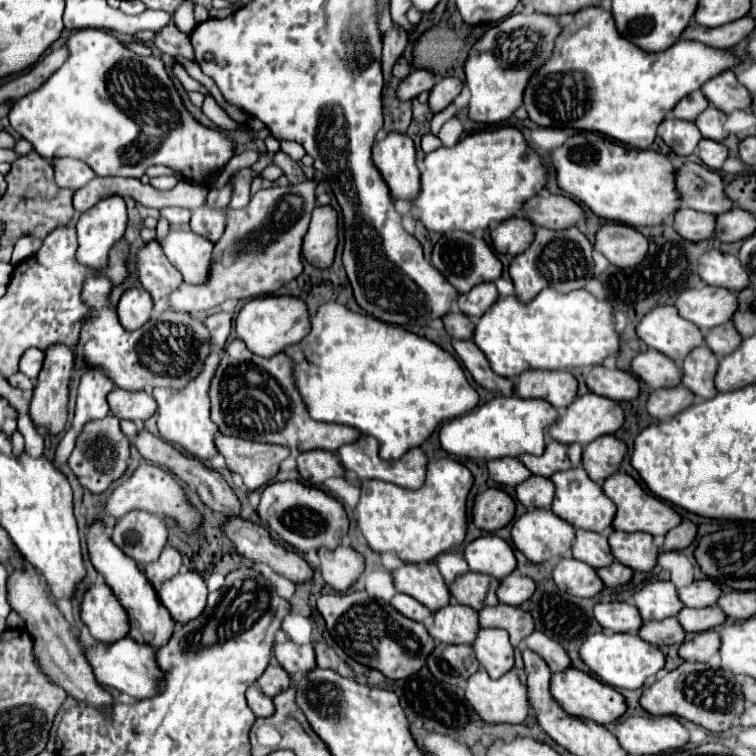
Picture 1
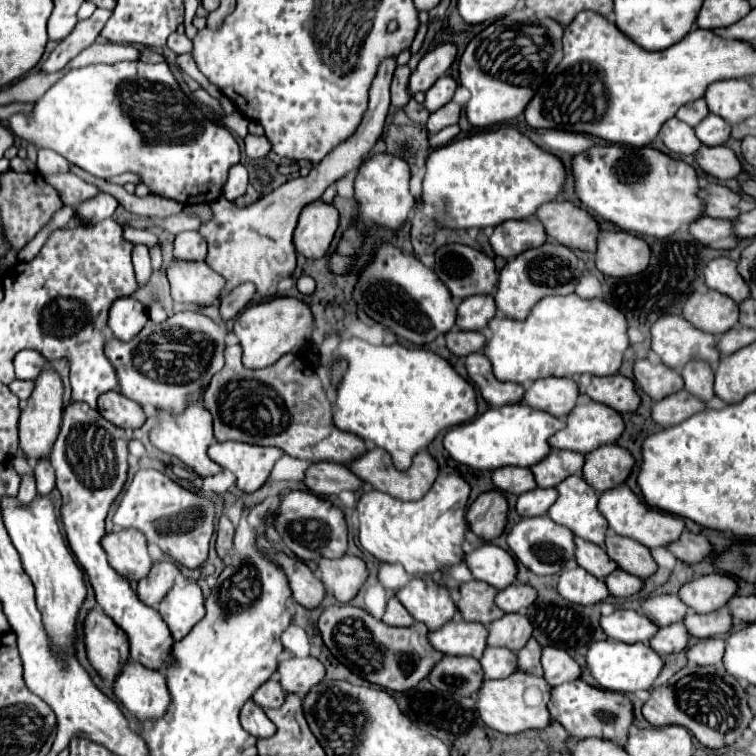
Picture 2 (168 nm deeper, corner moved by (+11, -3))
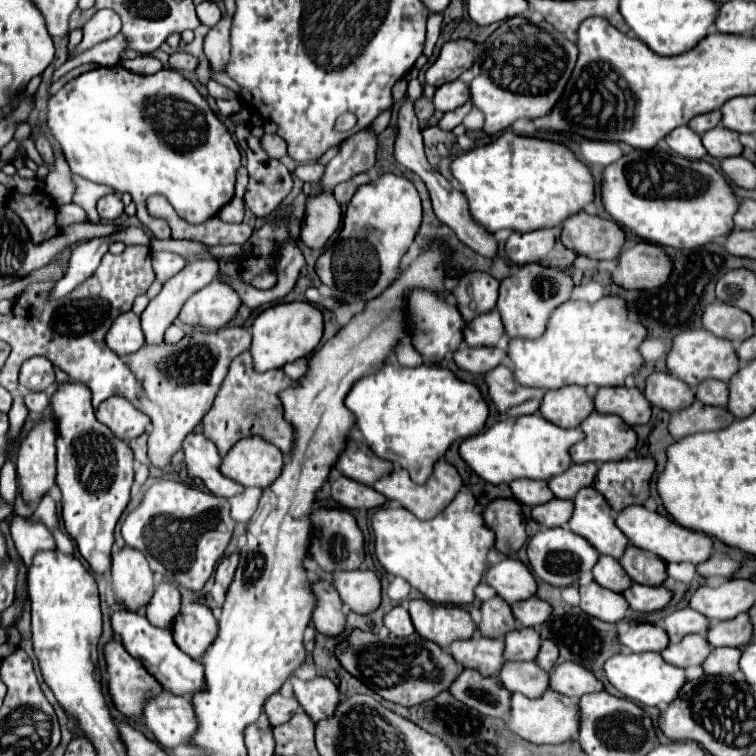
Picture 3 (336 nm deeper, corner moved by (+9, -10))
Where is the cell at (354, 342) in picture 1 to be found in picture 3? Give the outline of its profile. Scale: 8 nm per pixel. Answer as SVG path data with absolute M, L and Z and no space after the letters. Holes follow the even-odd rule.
M389 360L377 374L361 378L345 398L345 406L355 414L357 428L363 432L369 448L383 460L399 464L401 468L409 470L411 480L417 484L425 484L433 474L435 462L439 462L449 446L473 434L479 434L487 422L489 406L483 400L477 386L461 382L453 376L451 370L423 364L419 368L401 366L396 360Z

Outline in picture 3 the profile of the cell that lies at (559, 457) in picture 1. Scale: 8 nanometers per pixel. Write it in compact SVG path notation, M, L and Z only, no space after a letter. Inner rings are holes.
M595 462L571 464L569 470L565 470L563 474L549 480L549 488L557 498L569 498L571 500L571 498L575 498L575 494L581 488L593 486L597 472L599 472L599 466Z

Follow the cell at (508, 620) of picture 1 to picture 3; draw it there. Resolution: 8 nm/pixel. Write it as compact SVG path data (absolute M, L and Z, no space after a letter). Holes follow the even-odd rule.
M519 628L505 636L505 660L535 660L541 648L541 636L535 628Z

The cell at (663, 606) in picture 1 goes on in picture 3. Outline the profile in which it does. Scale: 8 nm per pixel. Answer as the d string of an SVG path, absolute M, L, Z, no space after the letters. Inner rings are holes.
M683 608L665 616L661 624L669 634L669 640L675 644L675 642L681 642L687 634L707 632L711 626L711 620L707 620L701 612L695 612L693 608Z

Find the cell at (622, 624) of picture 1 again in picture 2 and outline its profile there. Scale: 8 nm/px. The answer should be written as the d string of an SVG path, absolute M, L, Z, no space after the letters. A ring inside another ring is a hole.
M623 609L613 611L609 617L601 617L599 623L607 637L619 639L623 643L647 643L649 637L653 637L657 631L657 625L653 625L645 615Z

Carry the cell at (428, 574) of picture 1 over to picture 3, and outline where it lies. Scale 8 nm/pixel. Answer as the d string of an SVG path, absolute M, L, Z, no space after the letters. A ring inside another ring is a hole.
M411 600L409 614L419 636L447 648L455 640L469 640L477 632L477 624L469 612L459 606L441 606L429 600Z

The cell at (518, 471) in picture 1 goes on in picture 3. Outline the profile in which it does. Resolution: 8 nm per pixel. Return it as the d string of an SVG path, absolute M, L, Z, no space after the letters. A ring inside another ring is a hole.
M521 478L521 480L511 482L511 490L521 504L529 504L529 506L539 506L539 504L545 504L555 498L555 494L549 490L547 482L543 482L543 480Z

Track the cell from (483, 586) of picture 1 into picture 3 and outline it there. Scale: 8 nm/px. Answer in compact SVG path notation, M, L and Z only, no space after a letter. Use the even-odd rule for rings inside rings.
M495 596L481 606L481 622L479 632L487 638L503 638L507 632L515 630L515 616L511 612L511 606Z

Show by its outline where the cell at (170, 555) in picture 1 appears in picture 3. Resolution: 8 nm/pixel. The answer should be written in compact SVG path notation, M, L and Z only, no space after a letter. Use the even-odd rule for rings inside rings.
M161 582L147 604L147 620L157 628L171 628L175 616L179 614L181 606L181 592L175 584Z

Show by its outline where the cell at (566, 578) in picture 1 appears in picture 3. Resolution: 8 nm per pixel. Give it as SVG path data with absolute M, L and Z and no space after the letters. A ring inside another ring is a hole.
M591 582L589 586L581 586L579 592L581 592L579 606L583 608L583 612L603 622L619 622L625 618L629 610L629 604L621 594L605 590L597 582Z

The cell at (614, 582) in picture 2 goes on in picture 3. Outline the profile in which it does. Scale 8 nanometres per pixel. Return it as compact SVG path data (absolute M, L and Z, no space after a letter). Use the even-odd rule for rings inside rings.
M633 584L631 588L627 588L623 592L623 596L629 602L631 610L635 610L635 612L655 612L655 610L665 608L671 602L673 592L665 586Z

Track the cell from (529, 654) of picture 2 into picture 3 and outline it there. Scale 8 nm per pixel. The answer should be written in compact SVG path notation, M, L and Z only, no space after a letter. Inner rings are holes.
M543 640L541 650L539 650L539 656L537 656L535 662L537 662L539 666L543 666L545 672L551 672L551 668L553 668L555 662L557 662L557 658L559 658L559 648L557 648L557 644L555 644L553 640Z

